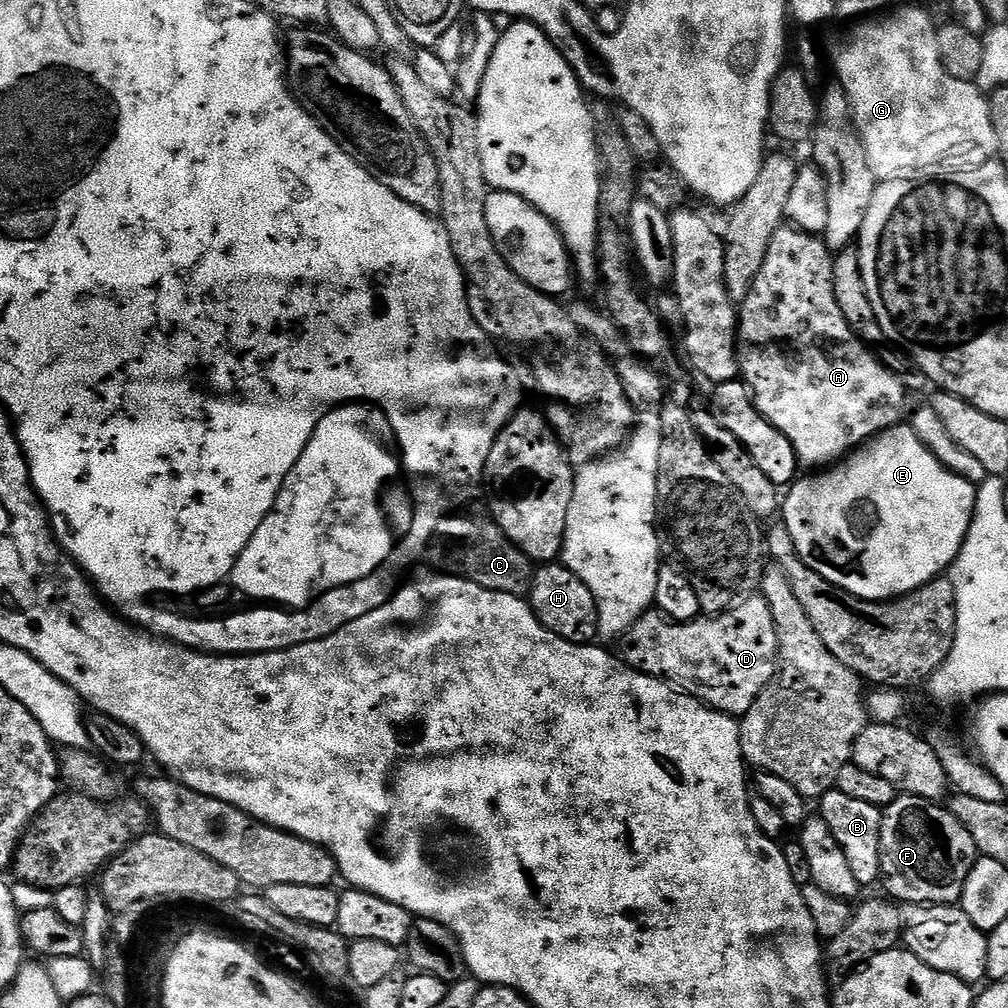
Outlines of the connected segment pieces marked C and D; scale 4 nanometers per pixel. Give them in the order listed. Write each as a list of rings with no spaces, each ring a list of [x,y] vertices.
[[[468,510],[449,514],[438,522],[426,549],[427,559],[432,559],[431,567],[446,576],[457,576],[466,582],[474,582],[486,590],[527,597],[532,591],[533,560],[518,550],[510,538],[506,538],[504,531],[487,511],[464,511]]]
[[[757,594],[715,618],[673,624],[659,611],[645,612],[622,638],[622,659],[634,670],[653,676],[701,700],[716,712],[739,718],[754,706],[758,694],[772,683],[778,667],[778,634],[774,614]]]

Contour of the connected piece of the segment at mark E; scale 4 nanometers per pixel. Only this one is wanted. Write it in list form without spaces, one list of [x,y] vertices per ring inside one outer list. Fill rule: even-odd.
[[[907,423],[885,428],[827,470],[797,479],[782,500],[783,527],[794,538],[796,553],[826,582],[863,600],[895,600],[951,569],[970,530],[977,485],[954,474],[914,434]]]

